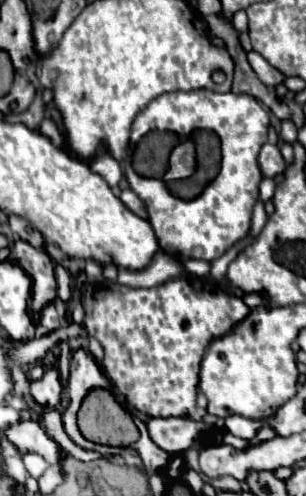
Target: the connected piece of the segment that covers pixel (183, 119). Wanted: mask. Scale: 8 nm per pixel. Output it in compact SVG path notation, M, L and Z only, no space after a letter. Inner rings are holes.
M207 89L163 93L135 117L130 141L133 145L139 142L139 145L133 153L133 167L143 177L139 177L131 169L131 163L127 163L125 167L125 177L131 189L135 189L135 193L143 199L149 213L149 223L153 225L157 241L165 253L171 253L171 257L181 261L187 259L215 261L229 247L247 237L253 205L259 199L259 183L263 179L257 165L257 155L261 145L267 141L267 131L269 131L267 111L255 97L245 93L241 95L215 93ZM191 129L211 129L219 135L223 163L219 177L215 177L215 181L211 181L211 185L199 197L195 197L195 201L179 201L177 197L171 197L167 189L163 189L163 181L190 177L195 171L195 149L191 149L191 141L185 141L183 145L175 147L171 145L171 141L167 141L167 137L169 132L187 137ZM146 134L147 137L143 137L143 141L140 141L140 137ZM147 177L163 177L163 181Z

